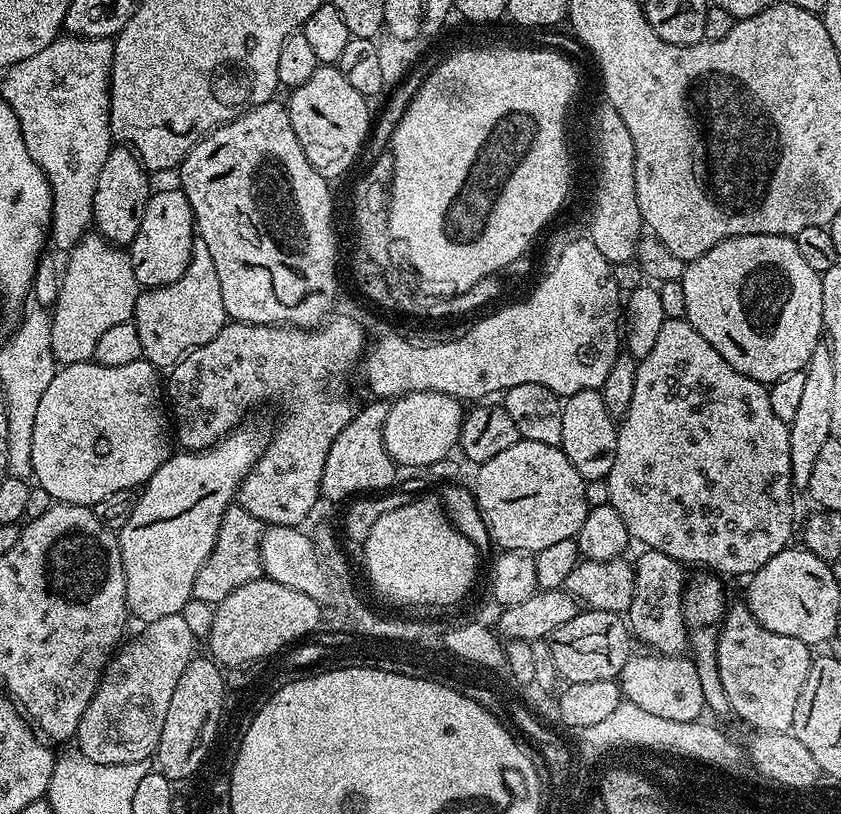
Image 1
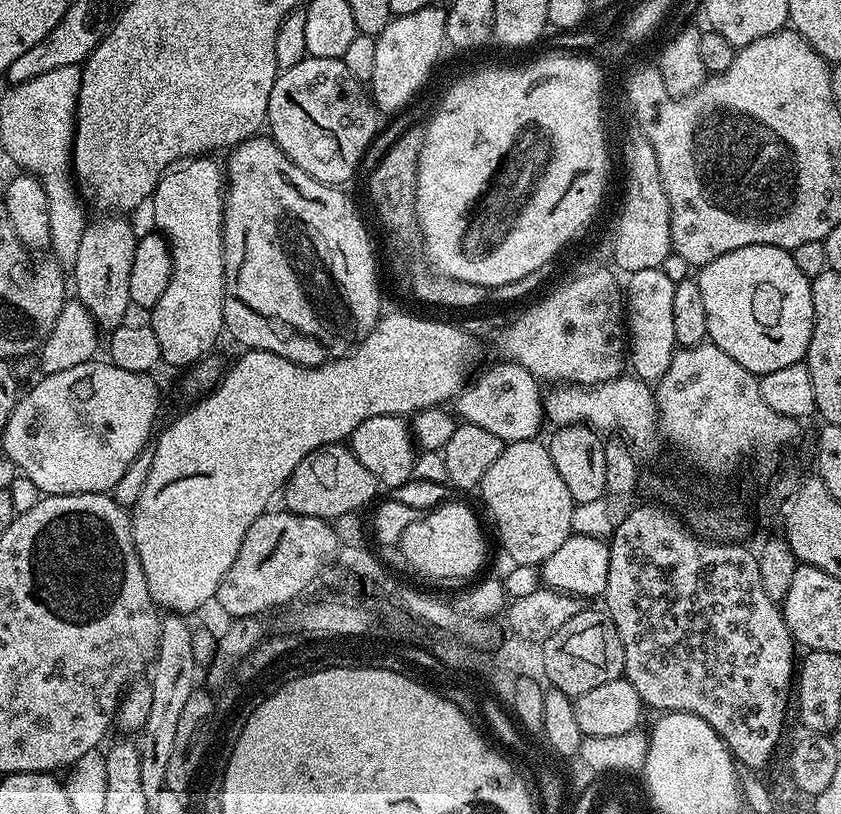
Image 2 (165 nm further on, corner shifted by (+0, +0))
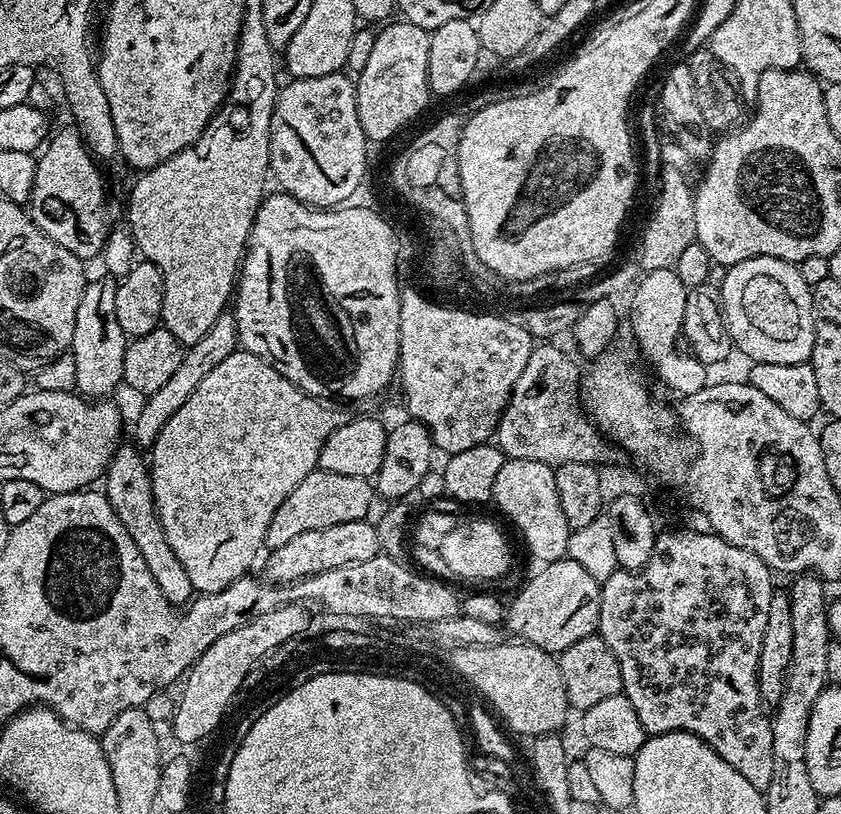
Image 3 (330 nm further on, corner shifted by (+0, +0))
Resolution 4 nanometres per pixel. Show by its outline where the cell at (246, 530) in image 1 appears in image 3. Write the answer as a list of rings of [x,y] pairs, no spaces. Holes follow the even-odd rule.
[[[371,519],[342,522],[338,526],[326,526],[322,530],[306,530],[298,538],[290,538],[281,548],[271,549],[268,560],[269,581],[283,586],[300,580],[303,576],[313,576],[322,570],[334,570],[334,566],[346,566],[354,562],[366,562],[366,558],[381,555],[378,530]]]

